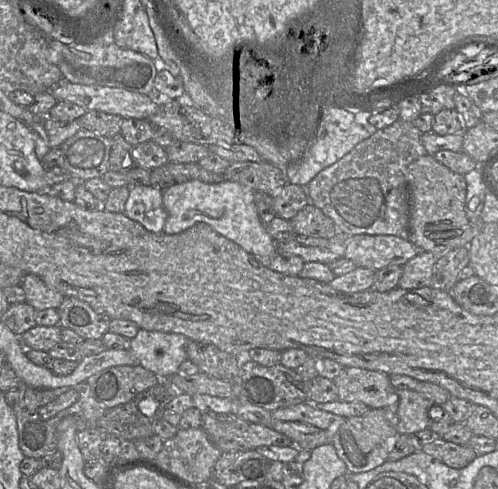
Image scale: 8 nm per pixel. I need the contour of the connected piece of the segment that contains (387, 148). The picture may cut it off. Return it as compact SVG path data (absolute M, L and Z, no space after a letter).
M398 119L392 125L379 129L368 139L360 142L355 148L338 160L336 163L320 171L307 185L307 194L310 203L320 209L327 217L335 223L338 233L341 235L393 235L403 239L410 238L410 202L409 202L409 185L407 181L407 168L418 158L429 155L421 142L421 131L414 125L413 122L407 122Z

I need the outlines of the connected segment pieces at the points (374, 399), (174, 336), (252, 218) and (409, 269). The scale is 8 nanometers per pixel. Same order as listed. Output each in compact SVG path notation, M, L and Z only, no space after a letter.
M343 367L333 382L340 401L362 402L370 409L392 409L397 402L397 390L384 372Z
M139 329L131 339L130 352L140 366L160 379L168 379L188 359L186 348L190 342L182 334Z
M190 180L173 185L163 191L163 206L167 212L163 232L179 234L197 223L205 223L246 252L267 261L277 253L277 243L258 216L254 194L250 188L229 180L220 183Z
M419 252L403 265L398 287L416 289L429 286L437 257L430 252Z

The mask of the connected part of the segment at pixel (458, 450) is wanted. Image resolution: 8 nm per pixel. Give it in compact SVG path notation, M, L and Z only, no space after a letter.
M440 436L426 443L421 451L455 469L466 467L478 456L469 445L448 442Z

